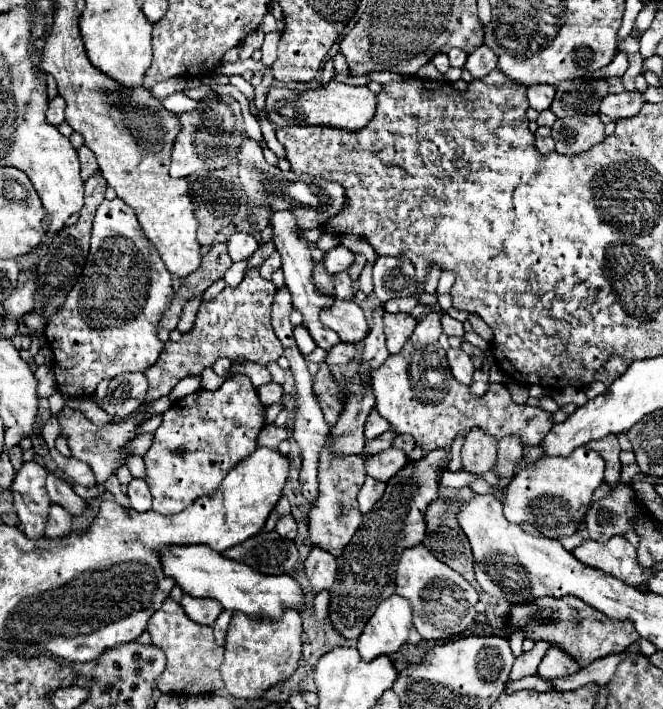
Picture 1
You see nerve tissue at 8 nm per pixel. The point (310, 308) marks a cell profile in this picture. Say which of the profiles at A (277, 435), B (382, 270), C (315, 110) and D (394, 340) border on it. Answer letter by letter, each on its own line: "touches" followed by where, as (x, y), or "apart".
A: apart
B: apart
C: apart
D: apart

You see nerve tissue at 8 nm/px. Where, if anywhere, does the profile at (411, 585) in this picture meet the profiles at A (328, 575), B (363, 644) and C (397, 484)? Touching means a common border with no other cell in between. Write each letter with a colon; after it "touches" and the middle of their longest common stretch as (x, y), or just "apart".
A: apart
B: touches (409, 603)
C: touches (398, 563)

